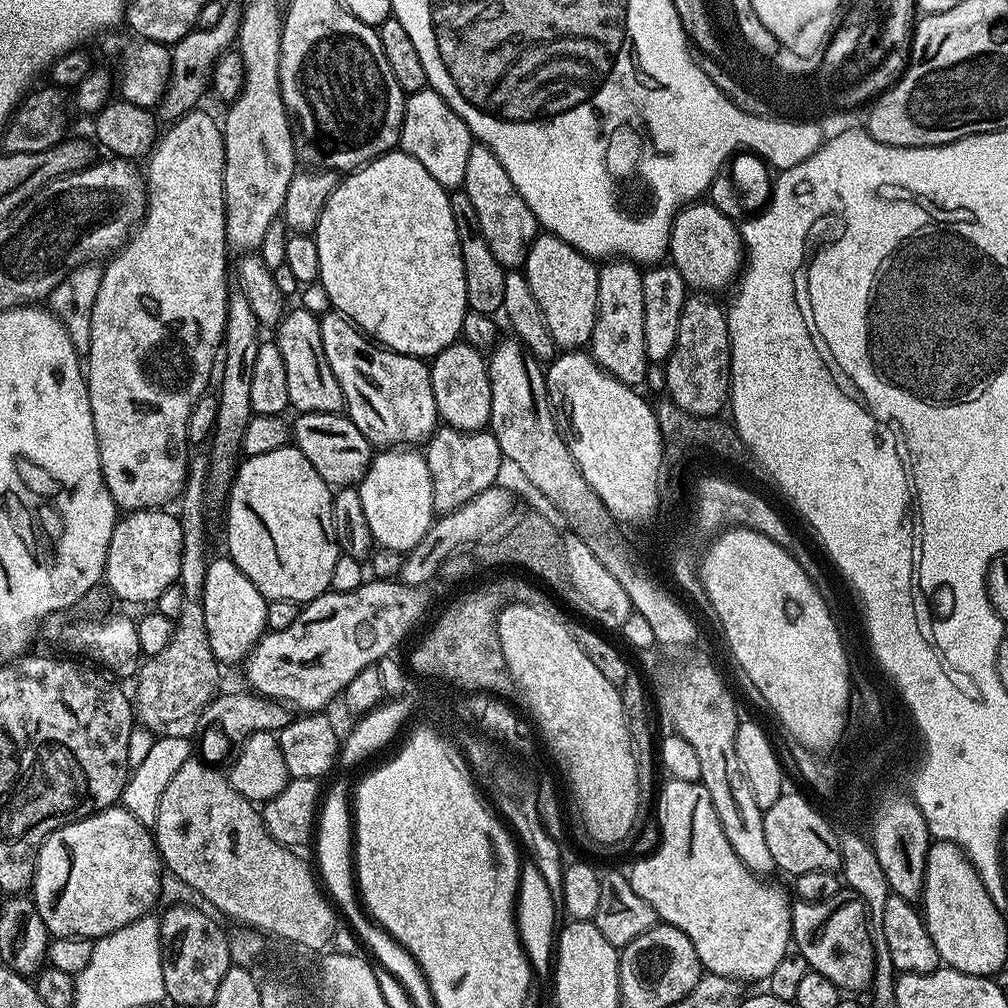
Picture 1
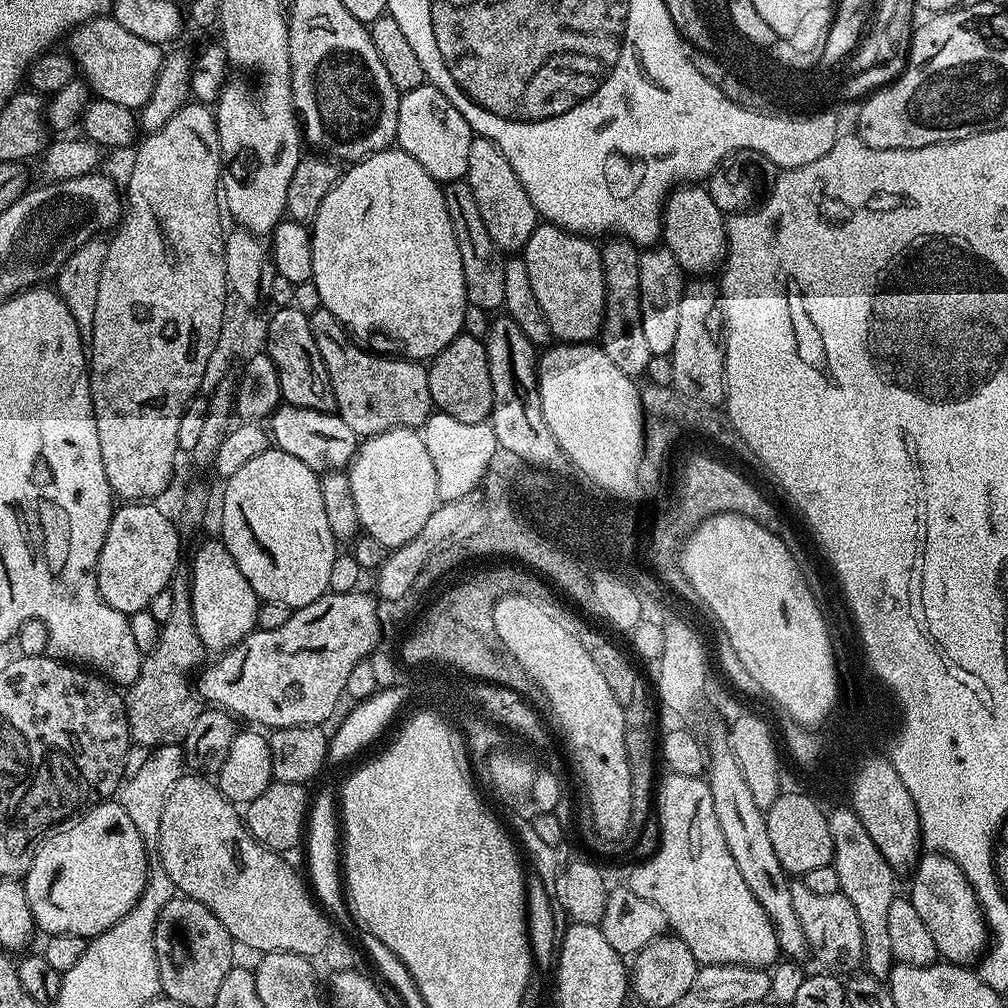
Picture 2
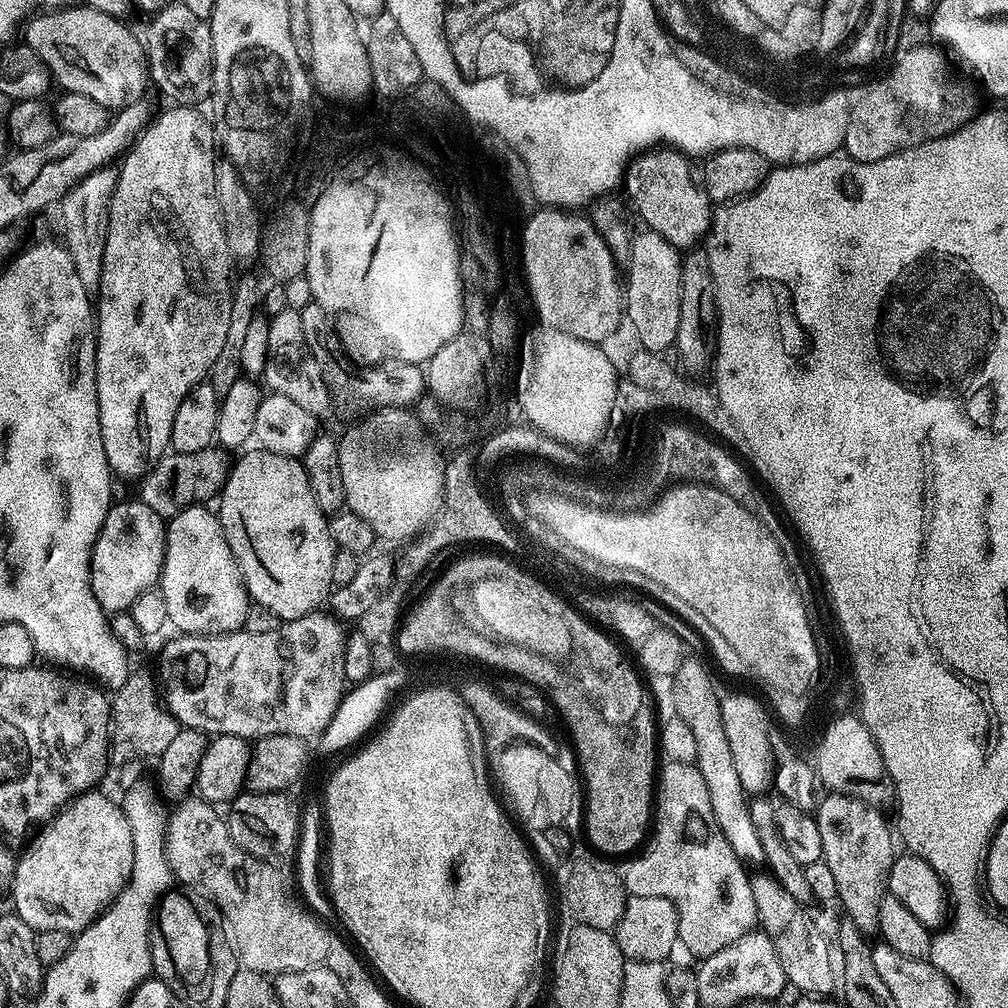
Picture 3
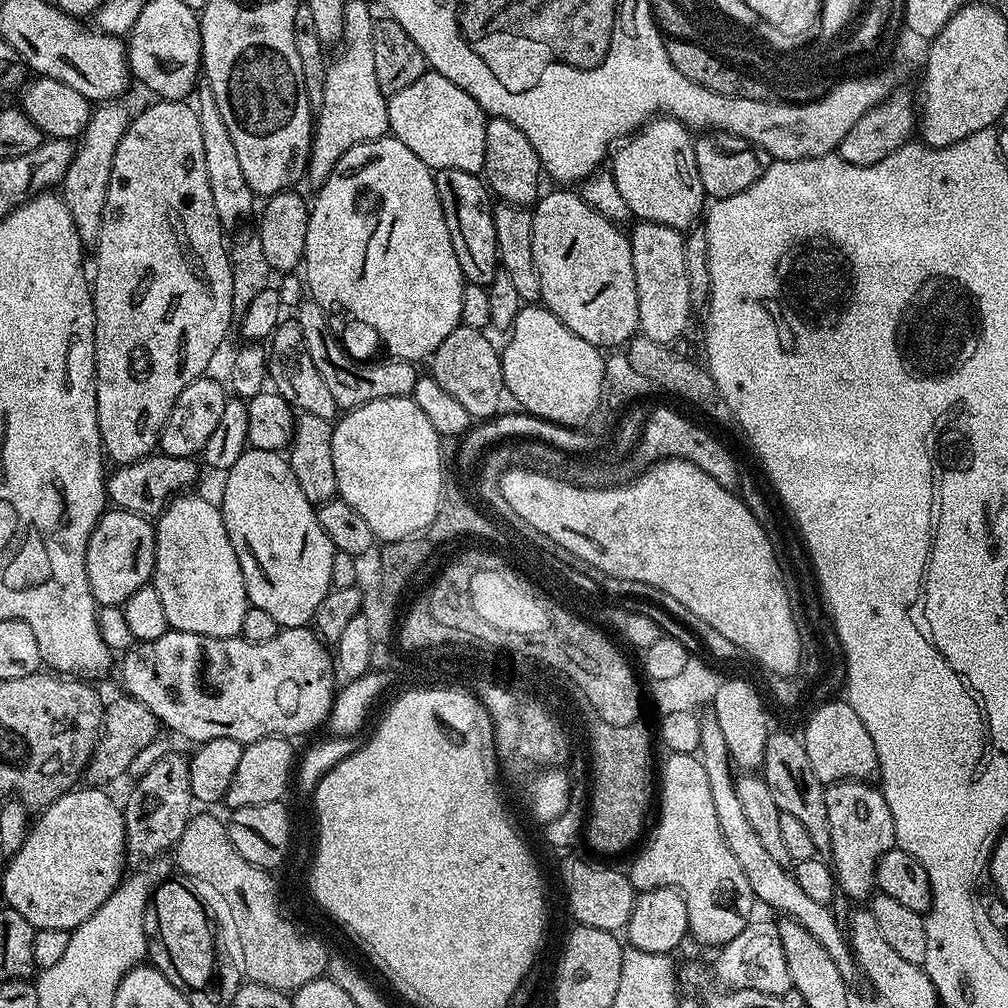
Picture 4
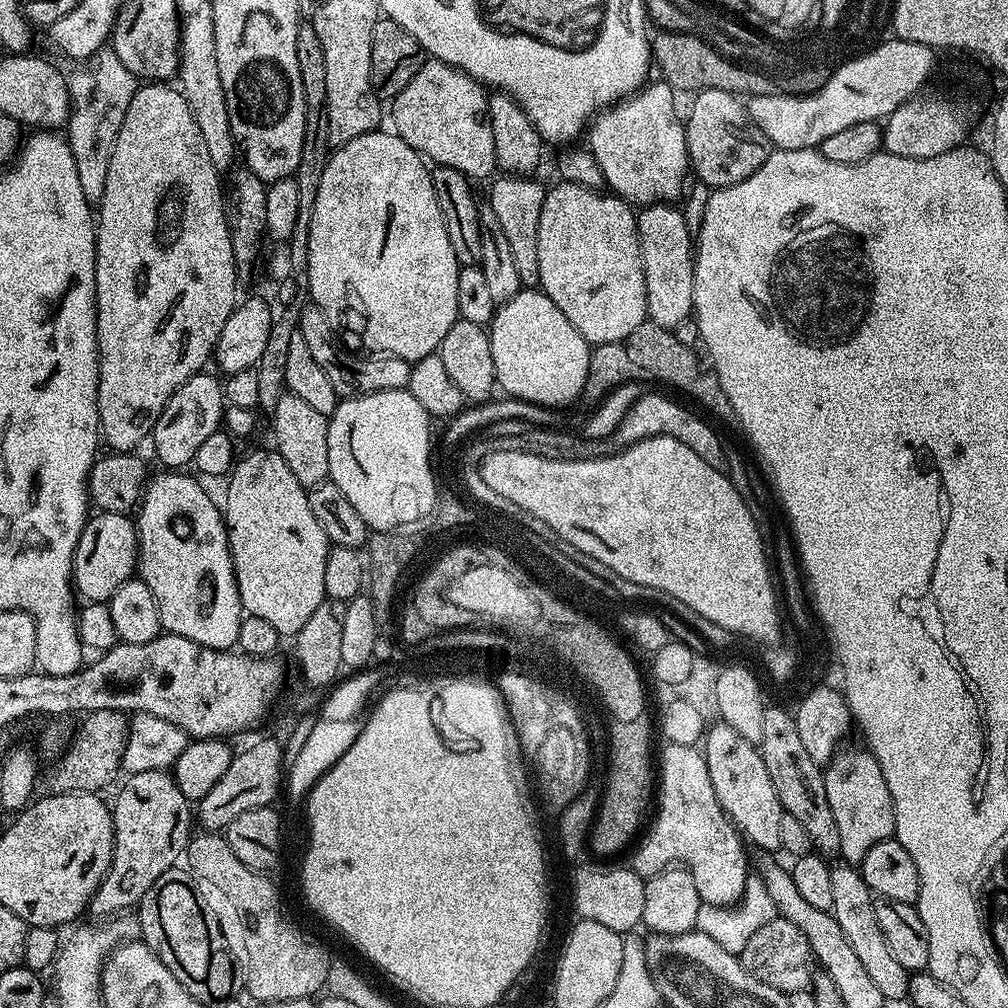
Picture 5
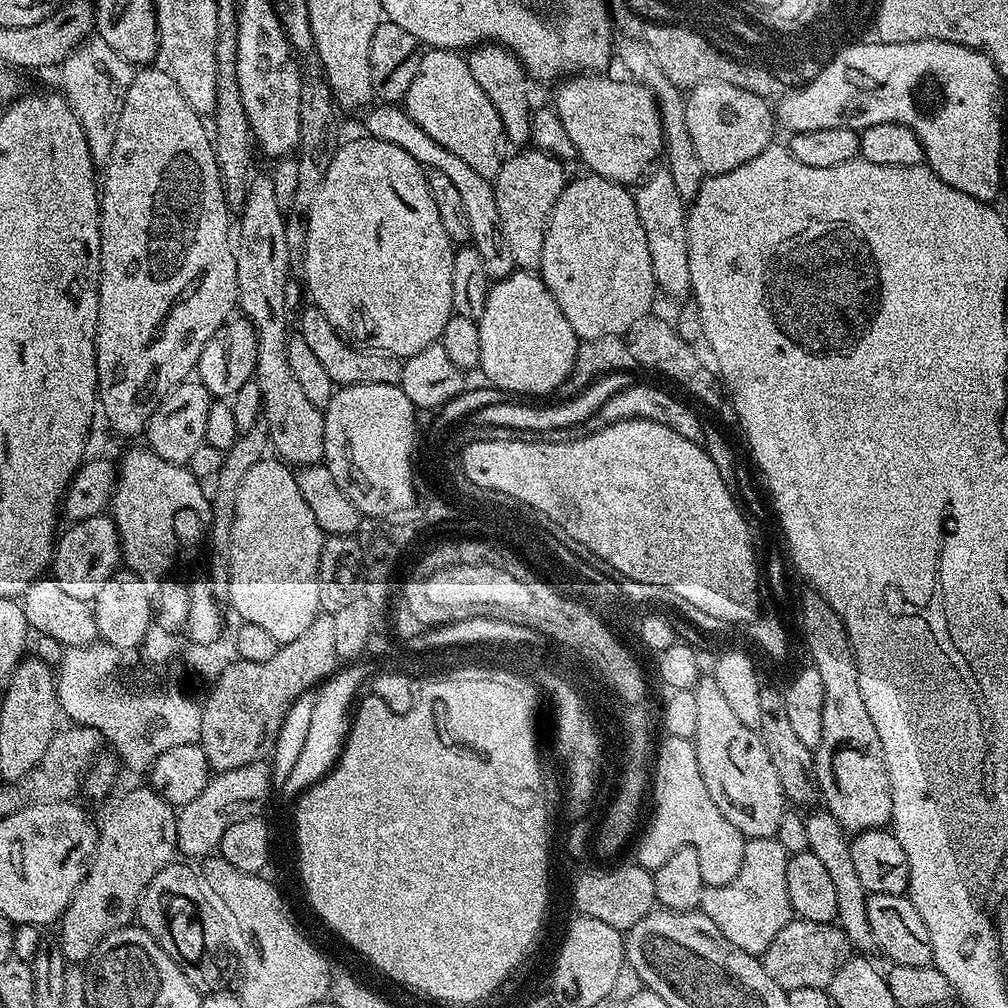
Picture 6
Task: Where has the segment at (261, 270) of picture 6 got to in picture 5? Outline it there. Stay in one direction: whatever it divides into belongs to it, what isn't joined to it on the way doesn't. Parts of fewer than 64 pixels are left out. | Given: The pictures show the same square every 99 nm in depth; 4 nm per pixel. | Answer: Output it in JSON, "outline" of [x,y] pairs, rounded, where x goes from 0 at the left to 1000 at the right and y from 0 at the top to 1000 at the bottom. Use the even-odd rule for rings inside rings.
{"outline":[[[283,391],[276,395],[272,407],[268,410],[270,417],[270,429],[274,432],[272,447],[288,462],[292,474],[304,486],[313,484],[326,475],[327,466],[327,442],[325,441],[325,418],[326,414],[315,411],[300,395],[289,391]]]}

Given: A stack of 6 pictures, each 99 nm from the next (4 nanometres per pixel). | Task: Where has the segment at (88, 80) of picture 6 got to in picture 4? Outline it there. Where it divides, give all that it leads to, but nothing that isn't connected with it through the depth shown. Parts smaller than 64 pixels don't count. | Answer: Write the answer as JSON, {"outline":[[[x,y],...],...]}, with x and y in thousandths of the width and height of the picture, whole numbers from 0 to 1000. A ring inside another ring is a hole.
{"outline":[[[136,82],[126,93],[114,99],[96,102],[92,106],[88,123],[74,144],[71,160],[62,180],[62,193],[69,212],[103,210],[105,188],[109,185],[109,169],[113,161],[113,153],[119,144],[119,138],[123,136],[123,130],[131,122],[131,116],[139,108],[152,102],[152,99],[150,89],[145,84]]]}

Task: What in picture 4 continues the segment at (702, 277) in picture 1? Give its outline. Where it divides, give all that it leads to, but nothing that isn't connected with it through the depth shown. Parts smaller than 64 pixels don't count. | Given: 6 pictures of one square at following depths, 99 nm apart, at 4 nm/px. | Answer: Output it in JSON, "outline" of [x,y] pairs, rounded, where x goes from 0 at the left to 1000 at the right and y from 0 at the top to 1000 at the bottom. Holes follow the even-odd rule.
{"outline":[[[647,117],[636,123],[615,145],[611,156],[610,151],[606,156],[605,170],[624,211],[631,214],[632,219],[644,218],[666,226],[686,227],[700,206],[696,177],[692,177],[688,132],[670,117]]]}

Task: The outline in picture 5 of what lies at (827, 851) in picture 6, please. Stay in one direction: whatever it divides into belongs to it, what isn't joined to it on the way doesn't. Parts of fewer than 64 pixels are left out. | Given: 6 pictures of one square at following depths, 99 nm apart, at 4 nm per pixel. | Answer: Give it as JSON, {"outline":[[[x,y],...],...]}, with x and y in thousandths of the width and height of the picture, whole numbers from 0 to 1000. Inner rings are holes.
{"outline":[[[836,855],[826,856],[823,860],[823,876],[827,895],[824,907],[835,919],[835,927],[839,927],[847,947],[855,953],[855,959],[863,965],[863,970],[875,982],[878,993],[896,992],[901,986],[901,970],[903,965],[882,946],[879,931],[875,931],[875,923],[871,923],[871,911],[867,907],[869,893],[867,887],[859,879],[852,860]]]}

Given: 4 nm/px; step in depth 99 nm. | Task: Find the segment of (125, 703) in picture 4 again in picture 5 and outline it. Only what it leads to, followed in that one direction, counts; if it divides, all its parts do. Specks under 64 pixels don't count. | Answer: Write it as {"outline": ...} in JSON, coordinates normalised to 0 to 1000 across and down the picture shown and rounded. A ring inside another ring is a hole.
{"outline":[[[97,704],[82,711],[79,723],[71,734],[71,739],[63,743],[60,755],[48,774],[47,785],[52,788],[62,786],[98,787],[115,769],[120,769],[122,745],[125,744],[128,711],[113,704]]]}

